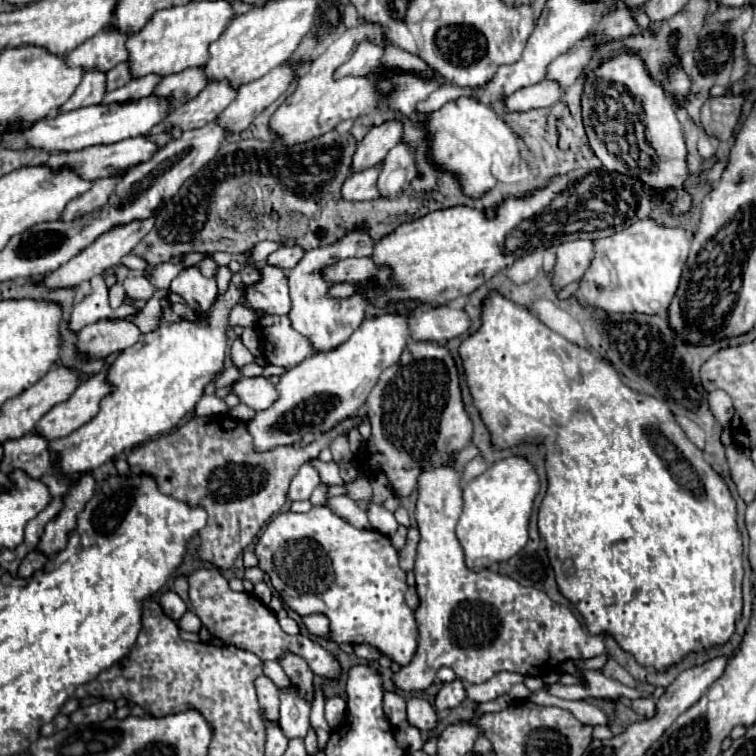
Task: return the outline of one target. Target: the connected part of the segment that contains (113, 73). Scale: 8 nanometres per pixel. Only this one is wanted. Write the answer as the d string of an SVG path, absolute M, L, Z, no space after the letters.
M121 62L115 68L111 68L107 72L107 90L115 90L121 88L123 84L127 84L133 78L131 74L131 64L129 62Z

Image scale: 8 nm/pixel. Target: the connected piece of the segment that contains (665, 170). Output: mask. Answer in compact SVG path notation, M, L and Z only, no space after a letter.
M621 48L617 56L607 58L595 70L587 72L583 82L583 92L581 92L581 114L583 114L583 126L587 132L589 144L605 170L627 172L627 176L635 176L643 180L653 190L673 188L671 190L671 198L675 198L673 210L679 214L691 210L691 198L683 186L689 174L687 160L685 160L687 148L685 148L681 124L675 116L675 106L667 98L663 84L649 74L647 64L637 50Z

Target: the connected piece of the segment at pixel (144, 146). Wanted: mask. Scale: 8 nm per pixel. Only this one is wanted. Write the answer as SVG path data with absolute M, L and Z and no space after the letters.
M137 136L103 148L85 148L83 152L63 152L63 156L49 156L45 164L51 164L51 168L75 164L75 168L79 168L79 176L85 180L97 180L149 162L157 150L159 144L155 144L149 136Z

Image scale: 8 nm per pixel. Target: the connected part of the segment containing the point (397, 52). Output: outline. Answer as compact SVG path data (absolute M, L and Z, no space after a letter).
M359 20L359 26L347 28L337 40L333 40L333 44L319 58L315 58L311 62L309 72L297 80L297 90L271 116L271 128L281 136L283 144L299 144L299 140L313 140L315 136L323 136L329 130L333 130L339 122L343 122L347 118L357 118L383 104L385 94L377 88L375 76L343 76L343 78L333 76L335 70L341 64L345 64L351 58L351 54L357 50L357 46L365 40L371 44L377 44L385 50L381 64L387 66L389 72L411 72L425 80L435 76L435 70L429 68L429 64L425 60L391 44L383 34L381 24Z

